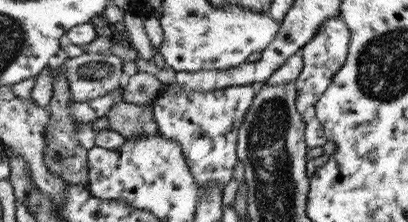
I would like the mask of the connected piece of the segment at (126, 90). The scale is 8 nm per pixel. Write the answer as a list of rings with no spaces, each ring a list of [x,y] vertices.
[[[138,72],[129,78],[125,78],[122,87],[123,99],[121,101],[145,105],[158,97],[159,89],[163,87],[163,83],[159,81],[155,74]]]

